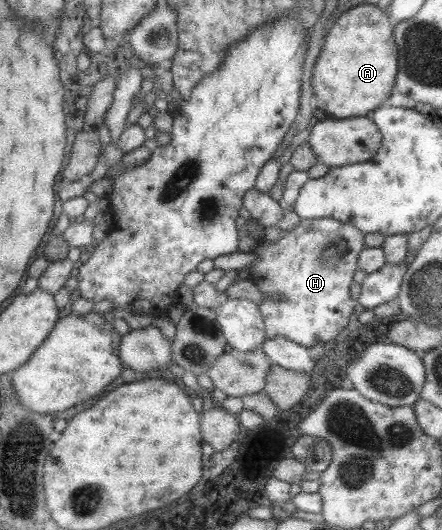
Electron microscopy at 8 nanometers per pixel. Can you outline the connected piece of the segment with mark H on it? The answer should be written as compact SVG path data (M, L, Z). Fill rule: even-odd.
M332 218L300 219L294 228L282 232L280 240L268 242L265 238L255 244L251 253L256 257L248 268L252 284L258 292L262 292L262 302L257 305L263 318L266 339L282 335L303 347L319 347L333 341L342 332L350 314L357 312L356 301L350 298L349 288L358 254L365 247L364 236L354 226Z

